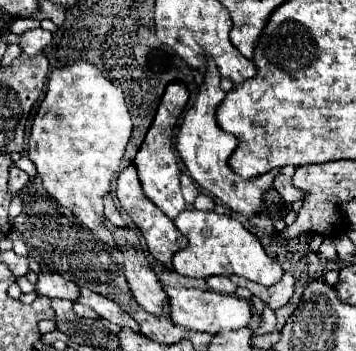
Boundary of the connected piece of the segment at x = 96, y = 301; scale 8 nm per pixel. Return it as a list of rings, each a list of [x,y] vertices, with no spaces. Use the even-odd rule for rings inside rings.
[[[79,288],[77,302],[91,306],[101,318],[105,318],[105,320],[109,320],[109,322],[113,322],[117,326],[125,326],[125,328],[131,328],[131,330],[139,332],[139,324],[125,310],[121,310],[113,300],[109,300],[105,296],[99,296],[89,288]]]

